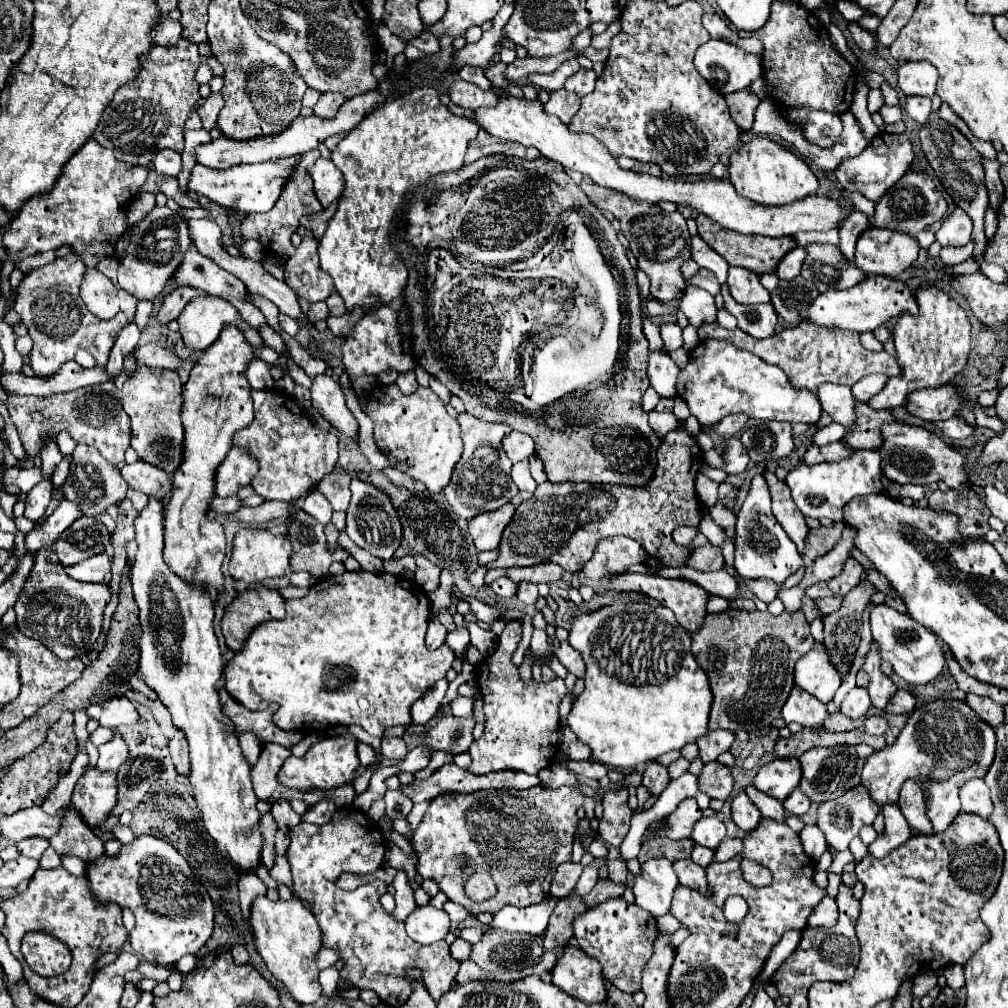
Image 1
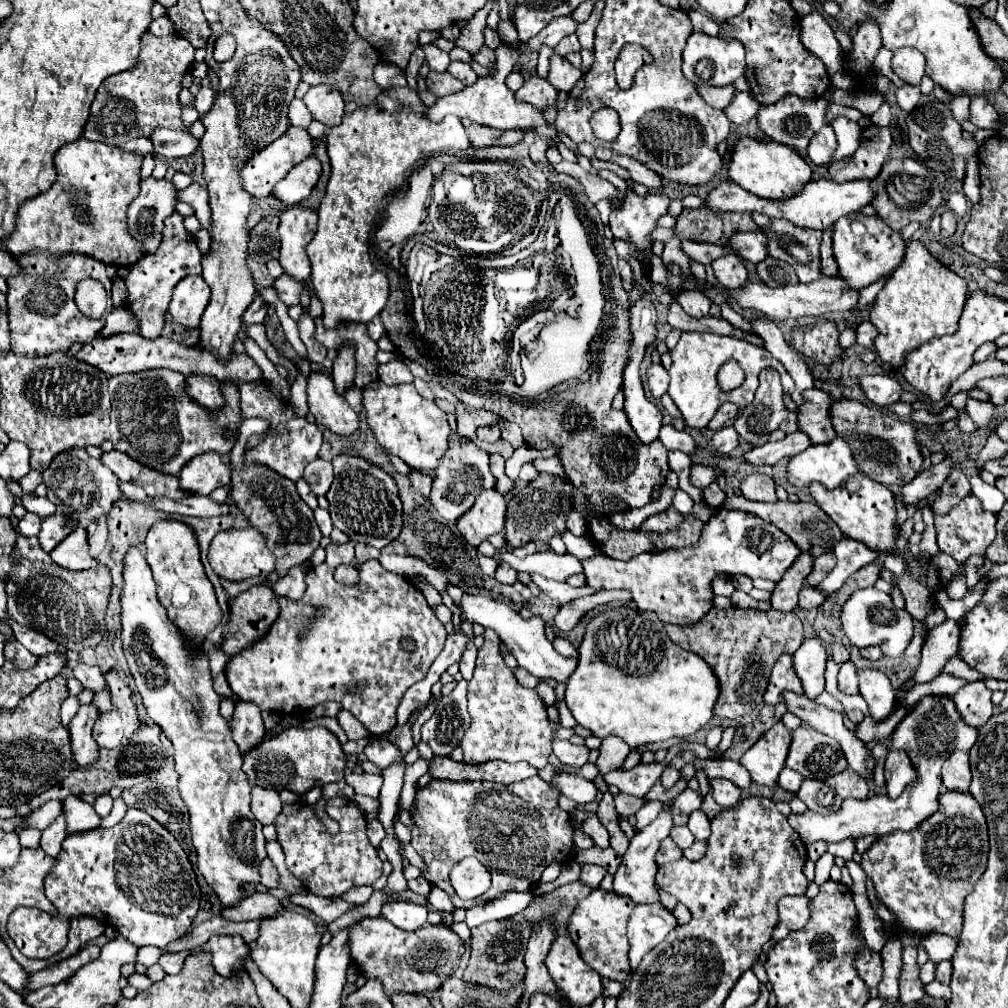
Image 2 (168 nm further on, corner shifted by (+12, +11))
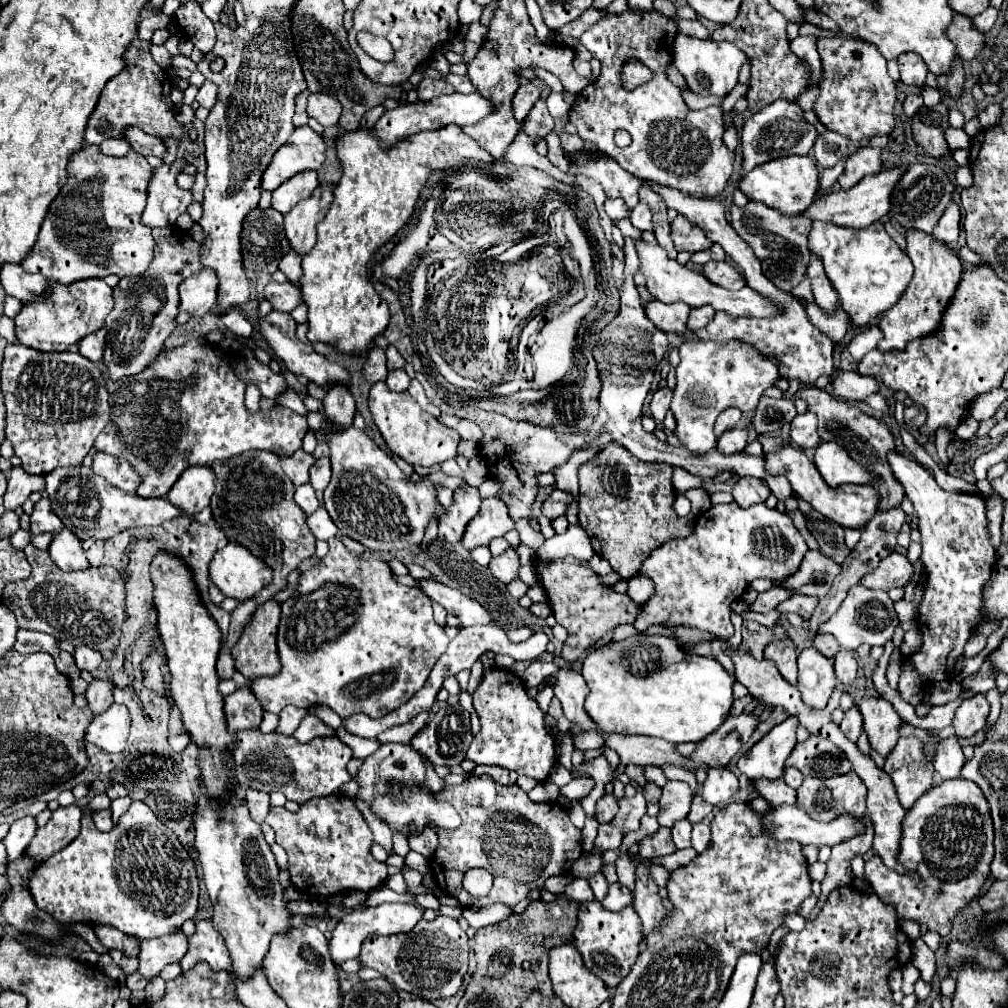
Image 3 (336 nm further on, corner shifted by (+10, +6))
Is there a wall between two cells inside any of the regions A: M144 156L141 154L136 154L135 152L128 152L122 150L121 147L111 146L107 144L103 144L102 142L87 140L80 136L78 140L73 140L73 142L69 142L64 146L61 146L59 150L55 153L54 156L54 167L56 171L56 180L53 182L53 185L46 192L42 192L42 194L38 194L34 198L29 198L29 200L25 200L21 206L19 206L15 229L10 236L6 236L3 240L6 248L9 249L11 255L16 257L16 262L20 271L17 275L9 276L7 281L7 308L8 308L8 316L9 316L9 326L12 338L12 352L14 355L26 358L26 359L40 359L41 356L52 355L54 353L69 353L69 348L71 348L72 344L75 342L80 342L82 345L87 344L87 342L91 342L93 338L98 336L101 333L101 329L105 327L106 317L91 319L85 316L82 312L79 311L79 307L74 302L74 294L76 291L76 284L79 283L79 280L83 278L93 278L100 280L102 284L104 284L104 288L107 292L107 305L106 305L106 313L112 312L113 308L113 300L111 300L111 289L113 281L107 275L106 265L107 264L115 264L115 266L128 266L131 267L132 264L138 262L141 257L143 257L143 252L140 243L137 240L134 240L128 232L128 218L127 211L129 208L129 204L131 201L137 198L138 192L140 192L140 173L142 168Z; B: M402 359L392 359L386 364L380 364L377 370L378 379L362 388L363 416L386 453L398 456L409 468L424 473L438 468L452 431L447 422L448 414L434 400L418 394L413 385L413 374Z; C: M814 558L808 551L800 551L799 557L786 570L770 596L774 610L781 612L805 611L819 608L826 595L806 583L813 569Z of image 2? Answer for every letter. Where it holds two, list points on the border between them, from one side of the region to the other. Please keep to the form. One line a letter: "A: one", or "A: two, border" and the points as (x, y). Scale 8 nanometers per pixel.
A: two, border (16, 257), (35, 250), (45, 250), (55, 254), (80, 251), (92, 255), (105, 265)
B: two, border (378, 379), (389, 385), (403, 382), (412, 383)
C: two, border (806, 583), (797, 594), (798, 609)

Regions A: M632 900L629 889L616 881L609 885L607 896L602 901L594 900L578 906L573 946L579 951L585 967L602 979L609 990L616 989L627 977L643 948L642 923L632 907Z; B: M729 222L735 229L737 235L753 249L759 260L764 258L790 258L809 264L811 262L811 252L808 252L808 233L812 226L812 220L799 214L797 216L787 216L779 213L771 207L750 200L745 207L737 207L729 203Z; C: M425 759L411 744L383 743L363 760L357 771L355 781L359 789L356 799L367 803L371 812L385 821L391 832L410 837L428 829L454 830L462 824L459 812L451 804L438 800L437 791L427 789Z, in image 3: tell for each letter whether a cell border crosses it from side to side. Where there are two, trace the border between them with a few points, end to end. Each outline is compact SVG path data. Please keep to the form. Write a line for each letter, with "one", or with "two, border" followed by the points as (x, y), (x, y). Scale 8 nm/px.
A: two, border (599, 901), (602, 906), (614, 911), (629, 903), (631, 904)
B: one
C: one

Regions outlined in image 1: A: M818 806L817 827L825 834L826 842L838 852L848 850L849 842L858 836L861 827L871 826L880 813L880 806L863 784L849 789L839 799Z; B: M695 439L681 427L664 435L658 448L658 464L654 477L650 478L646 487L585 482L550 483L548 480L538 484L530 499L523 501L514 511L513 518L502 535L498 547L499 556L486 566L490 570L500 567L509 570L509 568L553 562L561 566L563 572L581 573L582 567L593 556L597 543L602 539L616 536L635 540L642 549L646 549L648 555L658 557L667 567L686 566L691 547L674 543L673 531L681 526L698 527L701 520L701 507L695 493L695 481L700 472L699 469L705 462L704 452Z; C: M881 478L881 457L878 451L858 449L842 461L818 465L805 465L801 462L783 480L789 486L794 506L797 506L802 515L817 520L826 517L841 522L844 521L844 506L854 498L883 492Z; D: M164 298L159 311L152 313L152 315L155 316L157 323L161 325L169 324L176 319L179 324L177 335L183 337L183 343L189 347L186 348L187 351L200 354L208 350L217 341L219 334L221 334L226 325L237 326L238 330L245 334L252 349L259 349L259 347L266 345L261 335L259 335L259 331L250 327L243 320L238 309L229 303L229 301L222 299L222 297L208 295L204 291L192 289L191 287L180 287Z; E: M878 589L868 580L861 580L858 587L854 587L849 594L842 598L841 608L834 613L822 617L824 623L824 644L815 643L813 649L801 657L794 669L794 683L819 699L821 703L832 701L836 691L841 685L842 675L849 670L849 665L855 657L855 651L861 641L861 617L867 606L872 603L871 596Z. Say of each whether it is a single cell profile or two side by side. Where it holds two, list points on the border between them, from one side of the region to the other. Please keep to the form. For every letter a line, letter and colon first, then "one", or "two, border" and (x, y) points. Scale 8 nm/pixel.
A: one
B: one
C: one
D: two, border (208, 295), (197, 295), (194, 297), (180, 311), (176, 320)
E: two, border (824, 644), (829, 660), (842, 674)

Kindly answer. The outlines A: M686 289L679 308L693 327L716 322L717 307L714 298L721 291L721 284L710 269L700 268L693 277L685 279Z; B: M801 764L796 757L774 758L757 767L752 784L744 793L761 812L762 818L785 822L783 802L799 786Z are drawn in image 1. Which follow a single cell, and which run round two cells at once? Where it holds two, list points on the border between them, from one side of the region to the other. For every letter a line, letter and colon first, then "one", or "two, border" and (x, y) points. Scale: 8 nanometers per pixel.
A: two, border (687, 286), (692, 285), (706, 290), (714, 297)
B: two, border (752, 784), (767, 794), (782, 802)

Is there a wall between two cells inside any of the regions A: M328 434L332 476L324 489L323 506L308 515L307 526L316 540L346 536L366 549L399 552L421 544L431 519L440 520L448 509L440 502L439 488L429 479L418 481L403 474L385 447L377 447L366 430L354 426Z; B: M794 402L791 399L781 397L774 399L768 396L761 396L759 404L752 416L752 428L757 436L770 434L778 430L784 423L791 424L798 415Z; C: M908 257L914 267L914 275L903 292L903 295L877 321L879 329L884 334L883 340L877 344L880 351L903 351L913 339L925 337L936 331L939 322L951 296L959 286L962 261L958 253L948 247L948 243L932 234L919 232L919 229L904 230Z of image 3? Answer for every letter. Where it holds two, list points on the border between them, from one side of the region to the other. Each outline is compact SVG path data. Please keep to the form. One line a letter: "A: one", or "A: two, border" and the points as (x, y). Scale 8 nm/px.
A: two, border (322, 506), (333, 521), (340, 535)
B: one
C: one

